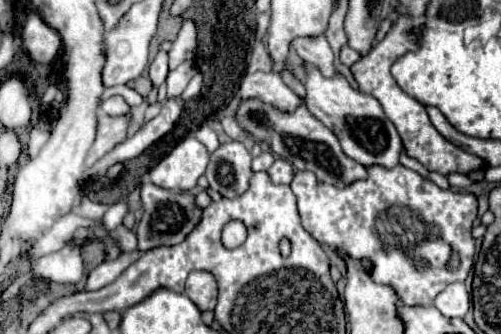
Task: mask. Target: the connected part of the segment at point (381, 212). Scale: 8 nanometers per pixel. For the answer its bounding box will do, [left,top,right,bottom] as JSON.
[291,165,477,305]

